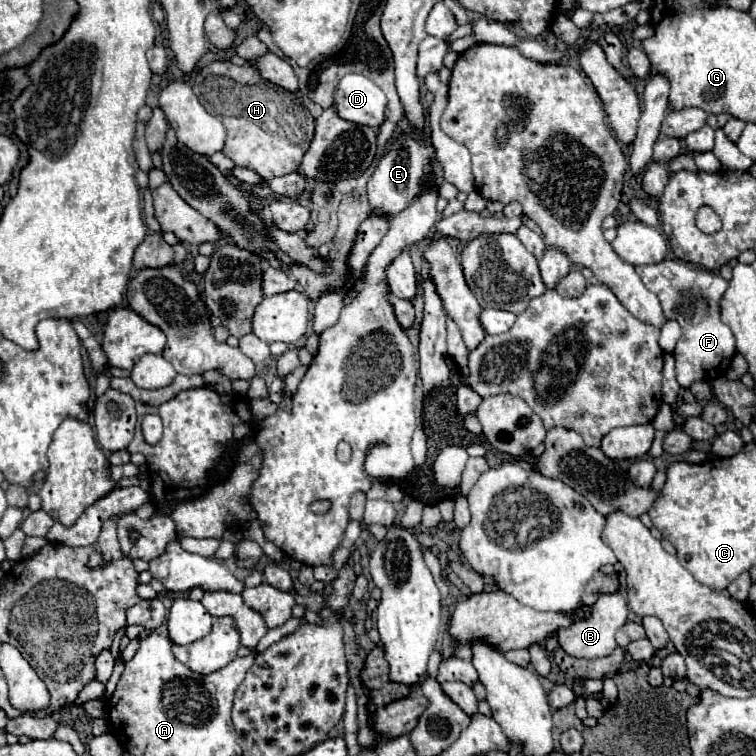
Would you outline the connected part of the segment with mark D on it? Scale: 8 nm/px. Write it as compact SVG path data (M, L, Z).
M347 74L335 90L335 108L343 120L379 128L385 120L383 90L361 74Z

